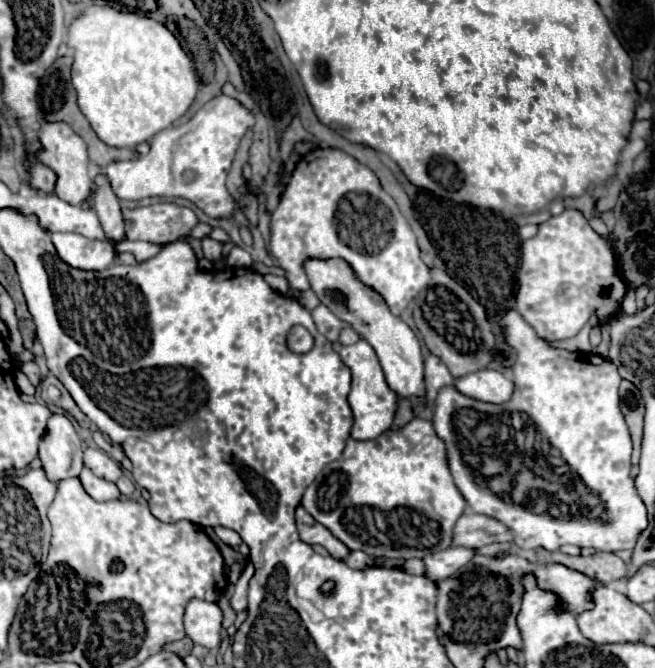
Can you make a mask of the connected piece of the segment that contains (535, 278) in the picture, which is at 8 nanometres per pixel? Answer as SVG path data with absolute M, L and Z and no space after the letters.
M570 208L538 224L538 234L522 242L516 310L538 336L572 338L592 316L604 322L620 312L626 282L620 278L612 244L610 236L600 236L592 230L580 210Z

